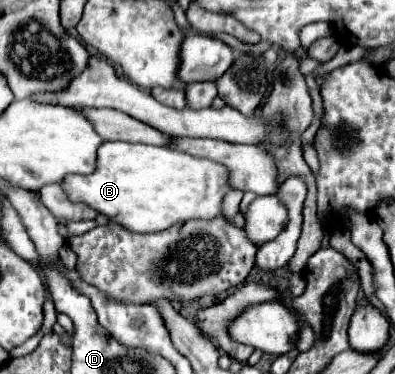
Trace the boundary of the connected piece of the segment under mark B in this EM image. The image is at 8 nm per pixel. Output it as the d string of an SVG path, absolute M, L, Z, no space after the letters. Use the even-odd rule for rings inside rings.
M122 141L102 143L98 147L96 169L90 175L64 177L60 185L70 201L90 205L112 223L134 233L162 231L194 217L212 219L220 215L222 197L230 189L226 185L226 169L214 161L178 153L168 147Z

